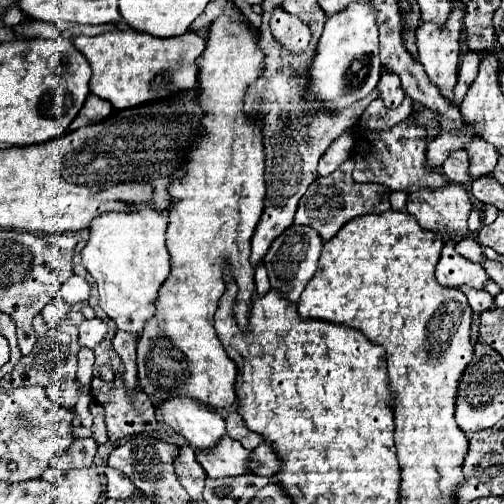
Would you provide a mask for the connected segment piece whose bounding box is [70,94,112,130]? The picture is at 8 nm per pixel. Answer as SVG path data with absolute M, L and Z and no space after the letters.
M90 94L80 110L80 114L72 120L70 124L70 130L78 130L82 126L88 126L88 124L98 124L98 122L104 122L108 116L112 114L112 106L110 102Z

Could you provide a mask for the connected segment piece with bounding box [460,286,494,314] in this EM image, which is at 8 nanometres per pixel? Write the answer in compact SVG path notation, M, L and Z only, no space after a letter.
M460 286L460 290L468 296L468 302L470 302L472 310L474 310L476 314L480 314L480 312L484 312L484 310L490 310L490 306L494 304L494 298L492 298L486 290L474 290L474 288L470 288L470 286Z

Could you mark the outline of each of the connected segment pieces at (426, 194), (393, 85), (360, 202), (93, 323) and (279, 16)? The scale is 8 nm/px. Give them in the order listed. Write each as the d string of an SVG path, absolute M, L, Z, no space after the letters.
M452 184L442 190L418 190L408 202L406 212L412 214L424 230L432 230L448 240L458 228L466 228L470 214L470 196L464 186Z
M382 70L378 90L380 90L380 98L386 102L388 108L396 108L404 100L404 90L400 86L400 78L390 70Z
M346 160L334 174L326 176L326 178L316 178L316 182L310 186L310 190L306 190L306 194L300 198L298 204L298 212L296 212L296 220L294 224L302 224L302 226L312 226L320 238L326 242L332 236L338 234L338 230L342 228L342 224L350 222L356 216L364 216L364 214L382 214L386 210L390 210L390 190L386 186L380 184L358 184L352 180L352 160Z
M92 318L92 320L84 320L80 326L80 346L86 346L86 348L96 348L104 338L106 338L106 332L108 332L108 324L104 320L98 320L98 318Z
M276 8L272 14L270 28L274 32L274 38L290 52L300 54L308 48L310 42L310 30L306 24L302 24L296 16L286 14L284 10Z

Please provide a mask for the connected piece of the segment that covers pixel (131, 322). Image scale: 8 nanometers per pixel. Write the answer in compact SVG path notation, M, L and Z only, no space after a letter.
M152 206L118 214L100 214L90 222L90 238L80 252L82 264L96 280L102 310L120 330L140 334L146 320L154 316L154 300L170 274L166 226L168 216Z

